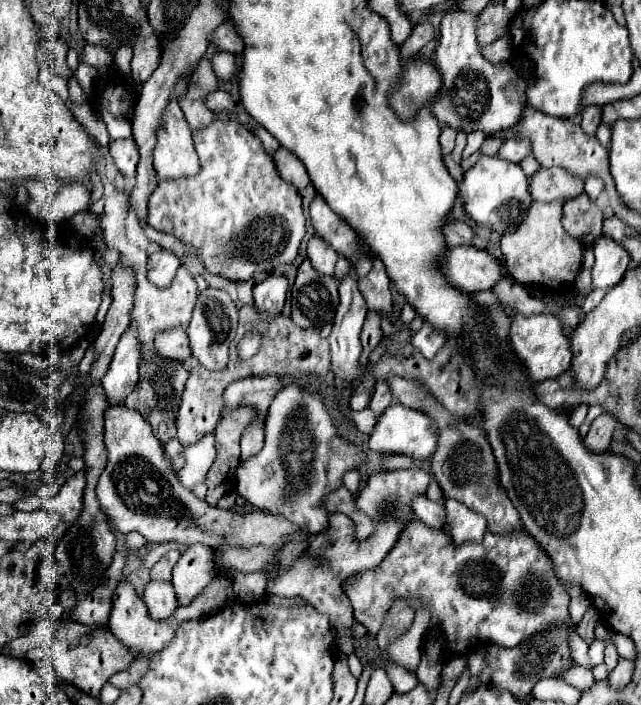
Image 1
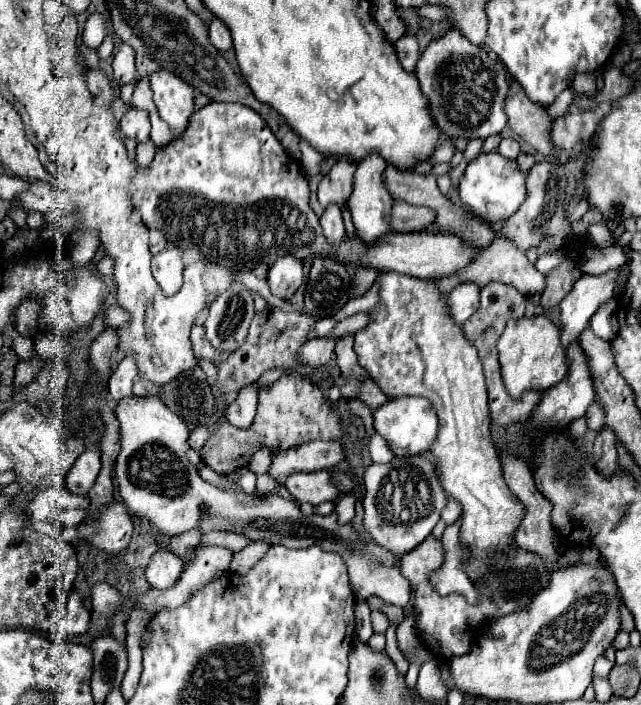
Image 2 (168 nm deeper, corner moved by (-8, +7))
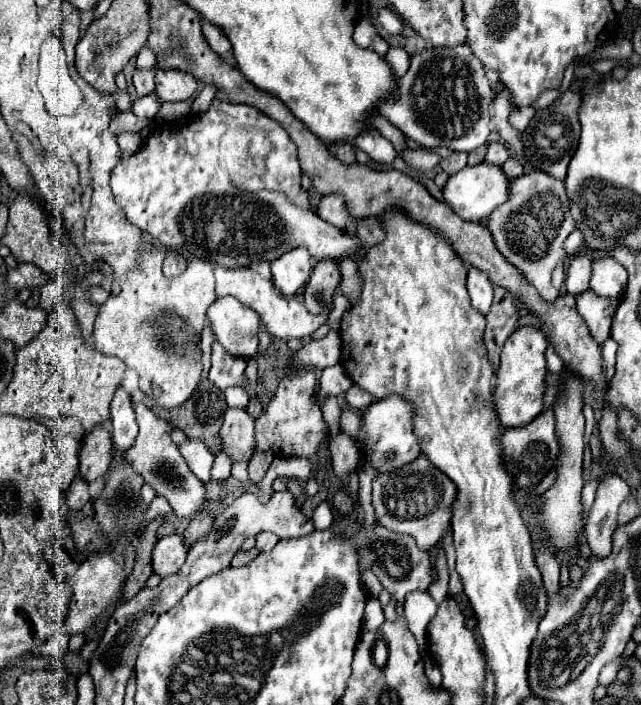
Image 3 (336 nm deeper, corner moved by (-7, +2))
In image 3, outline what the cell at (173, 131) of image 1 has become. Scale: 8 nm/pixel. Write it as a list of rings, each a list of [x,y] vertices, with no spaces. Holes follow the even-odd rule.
[[[155,67],[155,93],[161,101],[187,101],[199,87],[193,75],[185,71],[161,71]]]

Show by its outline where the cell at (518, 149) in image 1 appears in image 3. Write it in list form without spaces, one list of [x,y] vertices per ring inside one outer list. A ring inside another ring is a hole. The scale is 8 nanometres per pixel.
[[[489,143],[487,147],[487,163],[495,163],[495,165],[503,165],[509,159],[509,151],[505,149],[503,143]]]

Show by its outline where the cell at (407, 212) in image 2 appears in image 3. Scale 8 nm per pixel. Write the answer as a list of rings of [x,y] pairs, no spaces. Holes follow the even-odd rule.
[[[373,217],[369,219],[359,219],[357,221],[357,239],[359,239],[359,249],[371,249],[373,245],[377,245],[385,233],[381,229],[381,223],[377,223]]]

